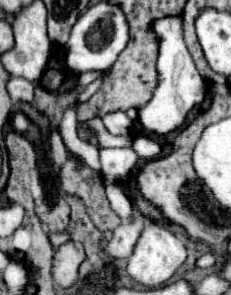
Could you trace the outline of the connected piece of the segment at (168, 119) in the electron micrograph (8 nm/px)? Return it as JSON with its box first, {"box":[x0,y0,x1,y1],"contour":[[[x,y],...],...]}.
{"box":[139,17,205,135],"contour":[[[161,17],[151,23],[151,31],[159,43],[159,59],[157,59],[157,87],[153,99],[139,109],[139,121],[147,131],[165,135],[183,125],[187,113],[205,99],[205,79],[199,75],[185,39],[183,39],[183,19],[181,17]]]}

